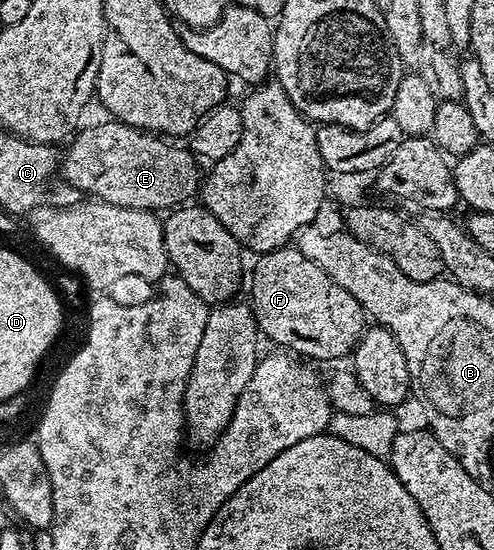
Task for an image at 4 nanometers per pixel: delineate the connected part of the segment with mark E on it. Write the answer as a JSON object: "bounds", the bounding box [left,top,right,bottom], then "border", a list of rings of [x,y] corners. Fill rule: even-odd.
{"bounds":[59,119,203,211],"border":[[[116,119],[83,129],[68,142],[69,150],[59,161],[59,173],[64,184],[66,181],[71,188],[90,193],[90,198],[115,207],[167,211],[182,206],[200,190],[203,173],[188,148],[169,145]]]}

